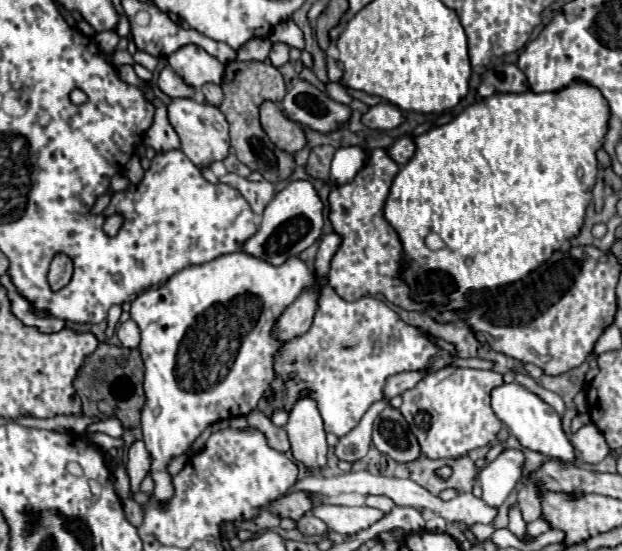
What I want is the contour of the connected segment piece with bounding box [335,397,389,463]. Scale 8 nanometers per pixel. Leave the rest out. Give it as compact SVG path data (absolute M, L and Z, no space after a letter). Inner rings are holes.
M381 399L377 403L373 403L369 407L369 411L363 415L361 423L351 431L347 433L345 437L339 439L339 443L335 445L335 455L339 461L349 461L349 463L355 463L359 459L363 459L369 451L369 445L371 445L371 427L373 427L373 421L375 417L389 405L389 399Z

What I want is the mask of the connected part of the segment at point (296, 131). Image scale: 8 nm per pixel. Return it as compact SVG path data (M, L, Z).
M265 101L261 105L261 125L269 139L287 153L297 153L307 145L305 131L299 123L293 119L287 119L283 109L279 109L275 103Z

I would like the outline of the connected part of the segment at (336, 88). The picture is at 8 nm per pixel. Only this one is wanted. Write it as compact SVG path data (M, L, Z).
M329 81L329 83L325 83L325 89L327 89L327 93L335 99L335 101L341 101L341 103L349 103L351 101L351 95L345 91L345 87L341 87L339 83L333 83L333 81Z

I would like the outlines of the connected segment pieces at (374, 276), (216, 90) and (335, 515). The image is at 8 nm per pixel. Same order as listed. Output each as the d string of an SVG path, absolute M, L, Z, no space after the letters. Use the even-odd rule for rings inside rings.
M375 149L351 183L339 185L331 191L329 219L333 223L333 231L343 237L343 243L331 261L329 285L339 297L345 297L345 301L357 301L361 297L381 293L385 299L399 303L403 309L423 309L423 305L417 305L409 299L409 289L399 279L401 243L397 233L383 217L383 205L397 171L399 165L387 157L387 151Z
M205 83L205 85L203 85L203 95L205 95L205 99L207 99L209 103L213 103L213 105L221 103L221 99L223 99L221 87L215 85L215 83Z
M315 505L311 511L315 517L327 523L329 531L339 535L355 535L361 529L367 529L371 523L379 521L385 513L371 507L341 507L341 505Z

